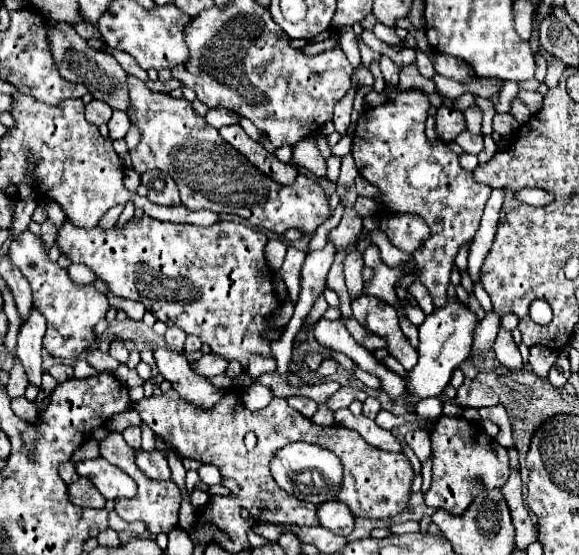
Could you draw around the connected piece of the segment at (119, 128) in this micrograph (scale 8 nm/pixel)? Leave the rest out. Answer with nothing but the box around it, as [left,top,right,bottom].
[109,112,129,140]

